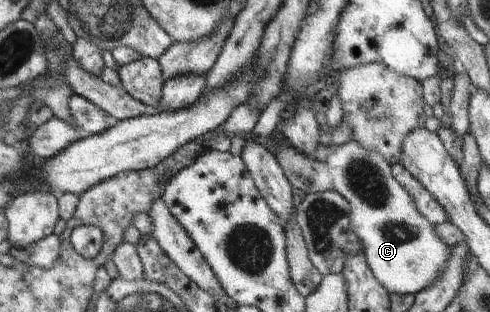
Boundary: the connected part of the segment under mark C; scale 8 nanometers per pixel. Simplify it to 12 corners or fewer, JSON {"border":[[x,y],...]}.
{"border":[[350,140],[325,164],[389,294],[437,282],[450,247],[380,154]]}

